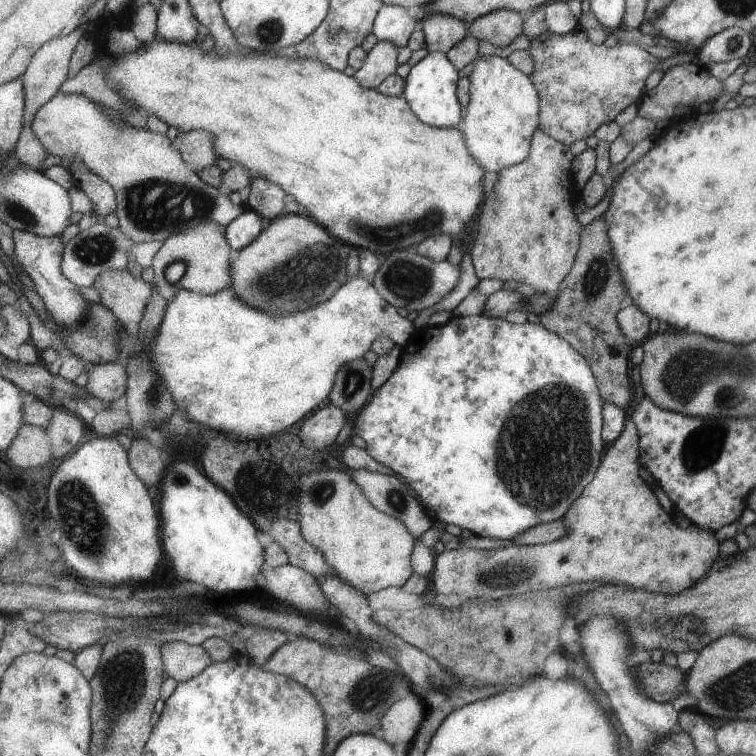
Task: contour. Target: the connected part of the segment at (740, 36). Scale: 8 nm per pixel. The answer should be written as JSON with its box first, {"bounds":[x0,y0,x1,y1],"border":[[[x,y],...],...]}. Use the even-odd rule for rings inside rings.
{"bounds":[696,27,754,66],"border":[[[729,27],[696,49],[696,59],[704,66],[744,59],[754,44],[749,35],[739,27]]]}

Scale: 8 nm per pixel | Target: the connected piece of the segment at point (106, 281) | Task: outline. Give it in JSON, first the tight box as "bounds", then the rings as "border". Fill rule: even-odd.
{"bounds":[94,269,153,328],"border":[[[130,269],[102,274],[94,288],[100,293],[101,304],[112,310],[122,326],[131,328],[143,320],[143,312],[153,294],[153,286],[135,277]]]}

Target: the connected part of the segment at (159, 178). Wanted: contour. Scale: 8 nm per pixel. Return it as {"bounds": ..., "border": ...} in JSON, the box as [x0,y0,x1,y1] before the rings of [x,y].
{"bounds":[31,92,248,242],"border":[[[58,92],[38,110],[31,128],[48,154],[70,160],[81,159],[91,172],[113,187],[118,201],[115,214],[119,219],[119,228],[133,242],[164,242],[173,235],[212,221],[225,228],[248,209],[245,203],[235,206],[230,201],[228,192],[204,182],[198,171],[183,160],[180,150],[166,135],[134,128],[130,124],[120,125],[112,121],[111,117],[102,115],[99,104],[84,95]]]}

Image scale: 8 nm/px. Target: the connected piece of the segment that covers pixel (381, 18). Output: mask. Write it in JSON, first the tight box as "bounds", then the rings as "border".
{"bounds":[374,5,419,48],"border":[[[384,5],[375,20],[374,37],[378,41],[390,41],[399,48],[406,47],[410,36],[419,28],[419,22],[403,7]]]}

